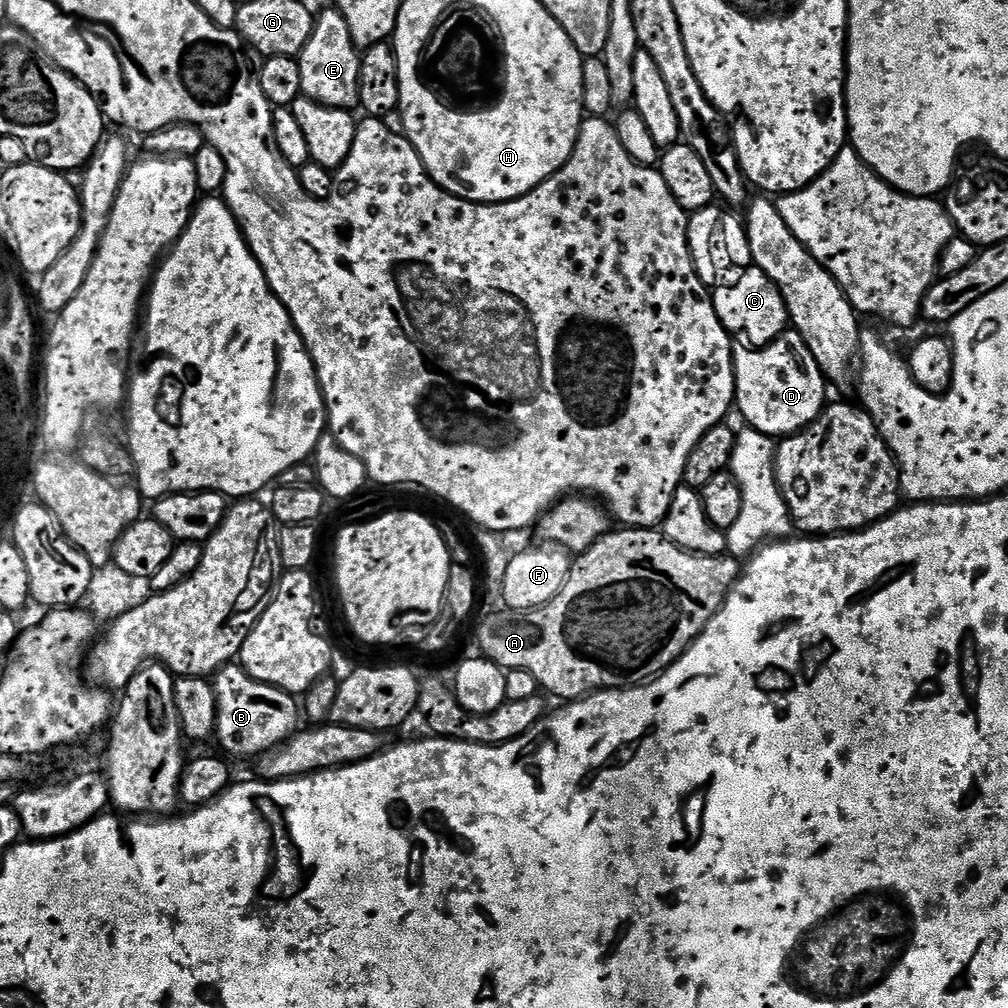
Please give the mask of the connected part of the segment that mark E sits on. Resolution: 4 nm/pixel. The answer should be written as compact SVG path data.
M325 7L324 13L316 16L316 25L310 34L310 42L299 54L301 90L307 99L331 108L352 110L360 103L359 84L361 53L354 38L350 38L350 25L336 8Z

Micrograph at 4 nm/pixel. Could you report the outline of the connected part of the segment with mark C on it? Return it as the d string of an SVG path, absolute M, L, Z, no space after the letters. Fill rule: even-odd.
M750 267L734 286L722 286L712 292L714 310L722 326L733 337L741 336L745 345L765 348L789 327L788 307L776 283L758 267Z

